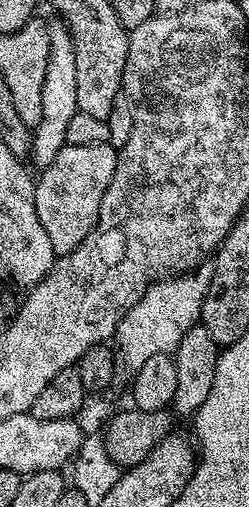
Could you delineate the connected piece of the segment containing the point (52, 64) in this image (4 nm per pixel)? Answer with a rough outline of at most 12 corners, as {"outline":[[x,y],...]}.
{"outline":[[50,21],[43,116],[32,127],[34,167],[65,147],[75,100],[75,44]]}

